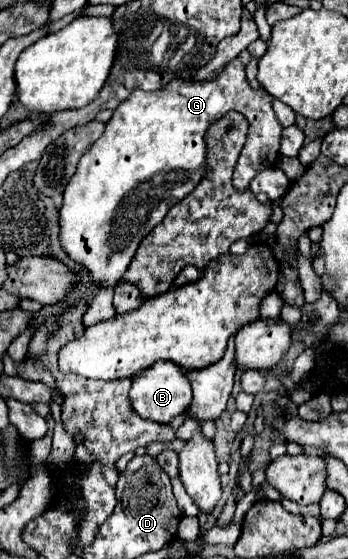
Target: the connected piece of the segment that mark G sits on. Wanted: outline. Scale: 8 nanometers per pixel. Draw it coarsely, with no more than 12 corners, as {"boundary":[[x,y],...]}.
{"boundary":[[231,60],[133,90],[63,192],[61,246],[113,288],[249,122],[245,192],[279,158],[271,96]]}

